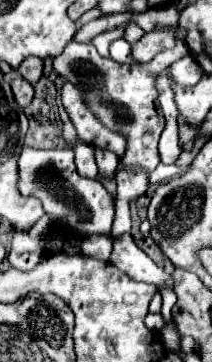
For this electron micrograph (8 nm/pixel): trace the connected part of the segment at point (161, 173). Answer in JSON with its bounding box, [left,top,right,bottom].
[148,164,188,184]

